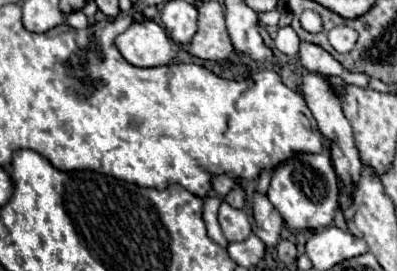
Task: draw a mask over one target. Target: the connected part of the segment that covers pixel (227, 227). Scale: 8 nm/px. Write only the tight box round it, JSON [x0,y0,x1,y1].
[219,203,251,241]

